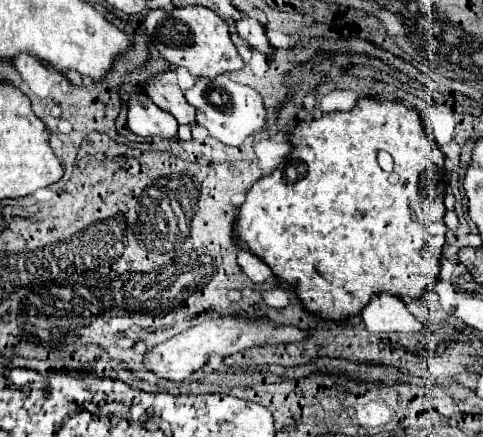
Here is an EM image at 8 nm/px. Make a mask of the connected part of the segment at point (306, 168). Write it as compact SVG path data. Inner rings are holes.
M360 98L356 106L350 112L328 112L322 114L322 118L314 118L310 122L298 122L298 126L288 136L292 144L292 152L288 158L274 168L268 176L262 176L246 194L244 204L238 208L238 236L248 244L250 252L262 258L276 276L280 276L282 282L296 284L298 298L304 302L304 306L328 320L344 320L346 316L358 314L374 294L378 292L390 292L394 296L410 296L420 298L422 292L438 280L440 272L440 252L444 246L444 234L446 226L442 222L442 216L446 212L442 200L446 192L446 170L444 170L444 154L442 150L432 142L430 134L424 128L424 122L420 114L408 106L404 106L398 100L378 100L378 98ZM376 150L388 150L394 158L394 170L388 174L384 172L376 162Z

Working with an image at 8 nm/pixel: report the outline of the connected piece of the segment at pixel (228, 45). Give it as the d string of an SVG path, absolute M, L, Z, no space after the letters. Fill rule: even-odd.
M186 6L174 8L172 12L150 10L144 18L144 26L148 38L152 40L160 56L172 66L186 68L192 76L216 78L218 74L242 68L242 58L230 40L228 24L210 8Z

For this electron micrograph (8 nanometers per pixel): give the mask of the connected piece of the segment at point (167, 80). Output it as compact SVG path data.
M176 68L150 76L144 84L144 92L156 106L168 110L180 124L196 124L194 106L190 106L176 82Z

